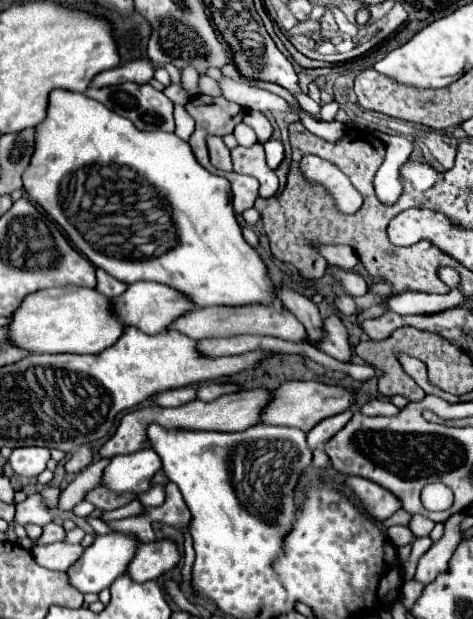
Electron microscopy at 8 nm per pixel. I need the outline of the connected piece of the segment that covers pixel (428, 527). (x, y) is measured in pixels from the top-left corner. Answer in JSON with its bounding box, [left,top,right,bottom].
[409,514,435,536]

